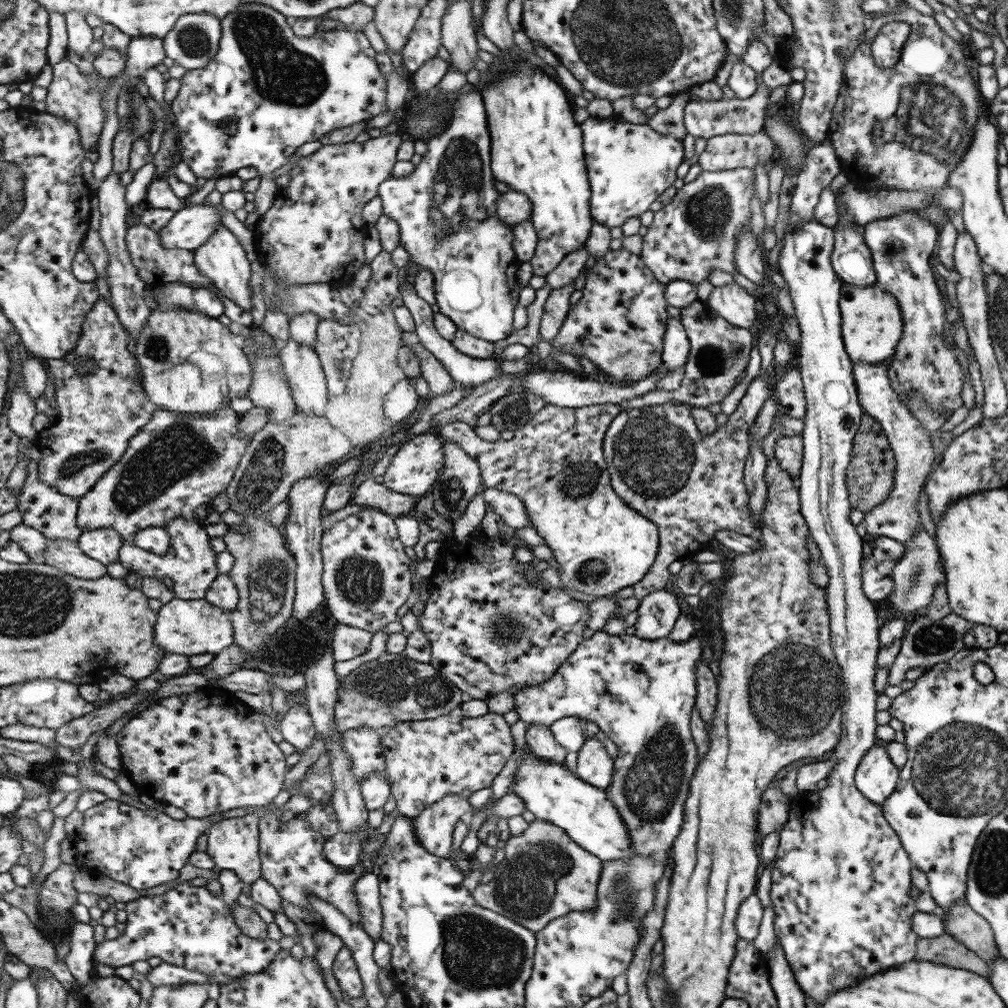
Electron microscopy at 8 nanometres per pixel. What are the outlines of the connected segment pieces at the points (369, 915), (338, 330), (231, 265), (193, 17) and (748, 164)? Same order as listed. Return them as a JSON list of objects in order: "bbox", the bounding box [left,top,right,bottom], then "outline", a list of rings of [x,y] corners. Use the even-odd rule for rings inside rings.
[{"bbox":[356,869,384,942],"outline":[[[376,869],[368,870],[356,884],[358,903],[364,916],[361,925],[378,942],[384,932],[379,877]]]},{"bbox":[315,319,361,396],"outline":[[[323,319],[318,326],[315,349],[322,362],[330,396],[341,396],[347,390],[347,380],[351,378],[351,366],[361,348],[361,330],[355,323],[341,324],[337,320]]]},{"bbox":[194,225,251,310],"outline":[[[219,225],[212,237],[209,237],[202,247],[197,248],[194,255],[195,264],[203,276],[211,278],[214,286],[243,310],[251,310],[251,260],[240,239],[229,230],[229,227]]]},{"bbox":[164,14,222,71],"outline":[[[185,14],[164,39],[167,56],[186,71],[209,66],[220,50],[222,20],[215,14]]]},{"bbox":[696,129,777,171],"outline":[[[763,129],[751,135],[714,135],[705,139],[705,148],[696,163],[702,171],[753,168],[760,160],[772,162],[775,151],[777,149]]]}]

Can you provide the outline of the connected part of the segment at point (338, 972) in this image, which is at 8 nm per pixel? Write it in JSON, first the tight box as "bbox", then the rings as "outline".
{"bbox":[332,945,365,999],"outline":[[[344,945],[342,951],[337,955],[332,972],[340,989],[347,993],[349,997],[359,999],[365,996],[365,987],[363,987],[359,967],[353,959],[352,950],[347,945]]]}

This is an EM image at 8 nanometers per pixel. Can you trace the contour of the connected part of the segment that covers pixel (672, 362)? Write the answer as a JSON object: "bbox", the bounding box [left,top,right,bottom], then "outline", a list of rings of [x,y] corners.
{"bbox":[660,317,689,370],"outline":[[[669,317],[666,322],[664,333],[663,352],[660,358],[663,360],[663,367],[666,370],[675,370],[686,363],[688,355],[689,340],[683,325],[677,318]]]}

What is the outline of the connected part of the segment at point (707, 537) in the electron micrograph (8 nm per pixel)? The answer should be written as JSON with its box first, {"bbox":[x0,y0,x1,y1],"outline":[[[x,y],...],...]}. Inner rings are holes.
{"bbox":[604,316,780,600],"outline":[[[769,316],[769,326],[761,330],[755,337],[755,344],[760,356],[758,374],[752,378],[736,409],[728,415],[727,422],[717,427],[711,434],[701,434],[692,419],[689,406],[683,403],[663,403],[655,406],[622,410],[610,424],[604,438],[604,455],[608,459],[612,473],[613,489],[621,499],[633,507],[637,513],[645,516],[655,527],[661,526],[661,554],[657,554],[657,562],[653,562],[653,570],[645,573],[645,582],[637,581],[634,585],[637,600],[647,597],[649,593],[661,590],[670,578],[667,567],[673,561],[679,561],[699,551],[707,550],[713,533],[731,530],[743,535],[752,533],[751,518],[747,512],[747,494],[743,483],[745,459],[749,452],[748,428],[756,417],[759,408],[767,396],[767,377],[765,370],[769,368],[775,343],[780,337],[780,322],[775,316]]]}

